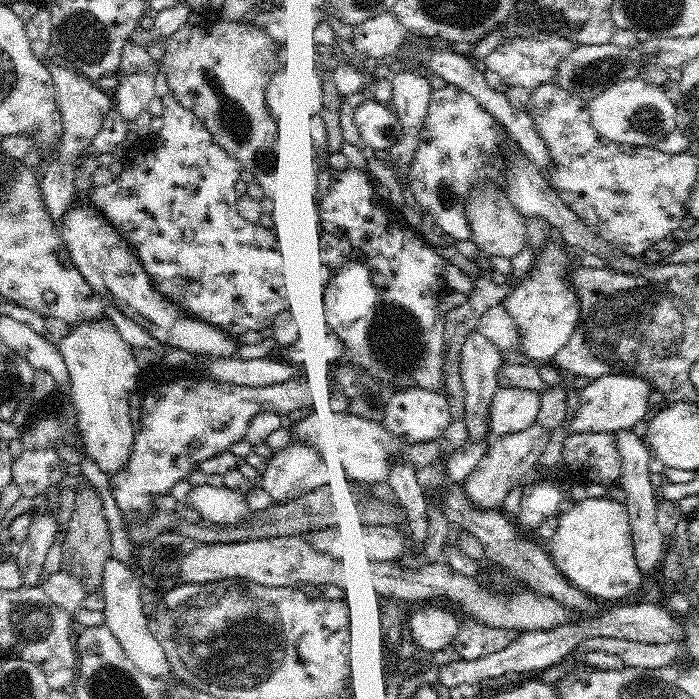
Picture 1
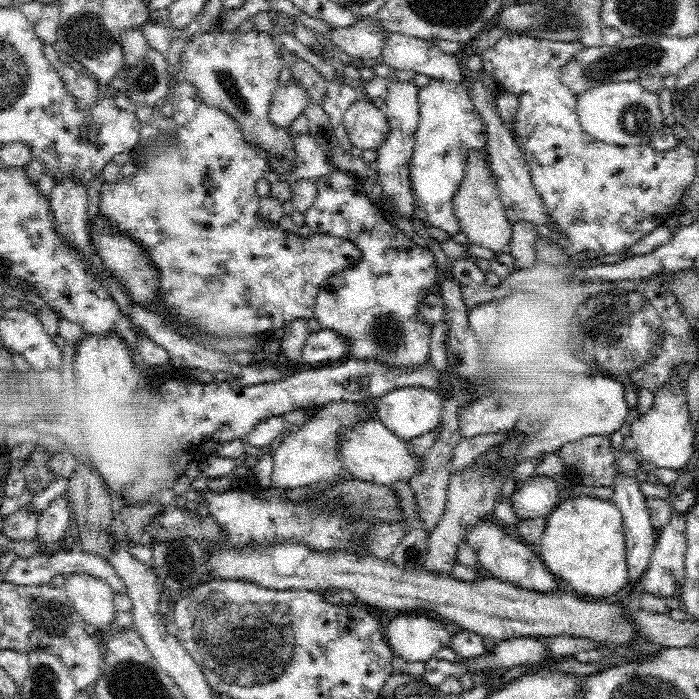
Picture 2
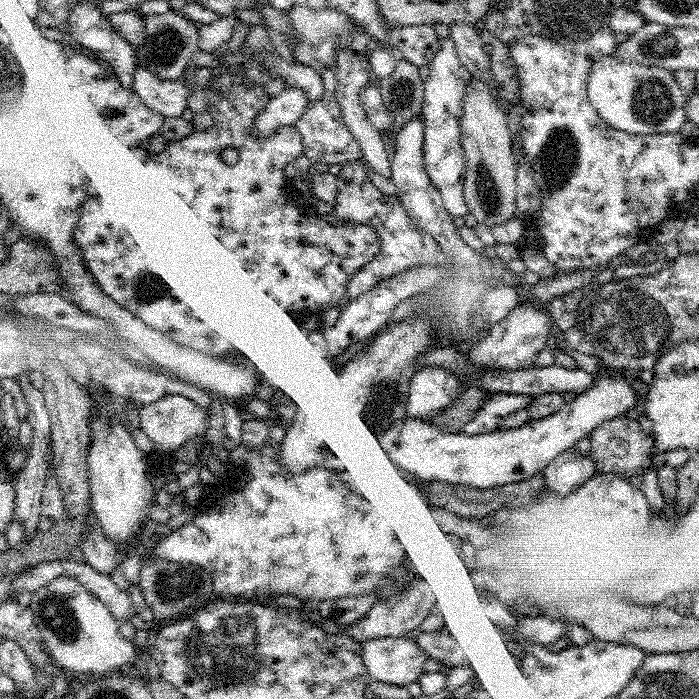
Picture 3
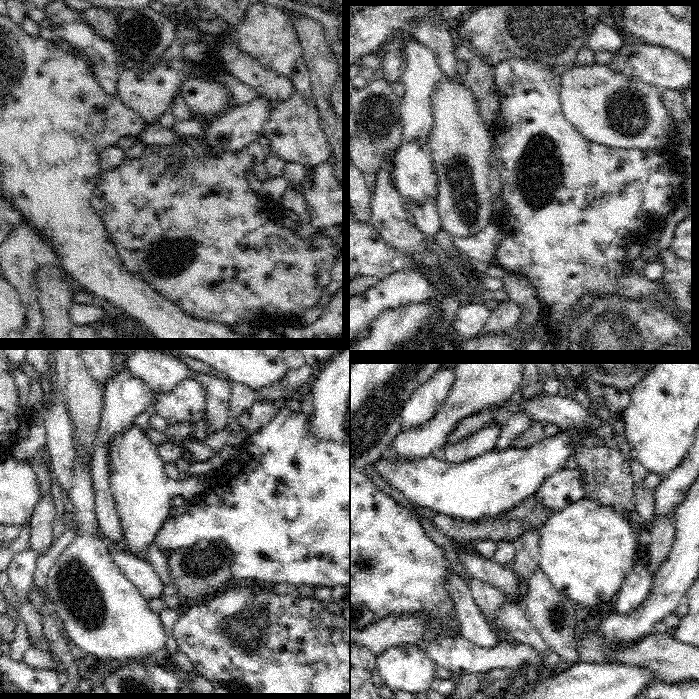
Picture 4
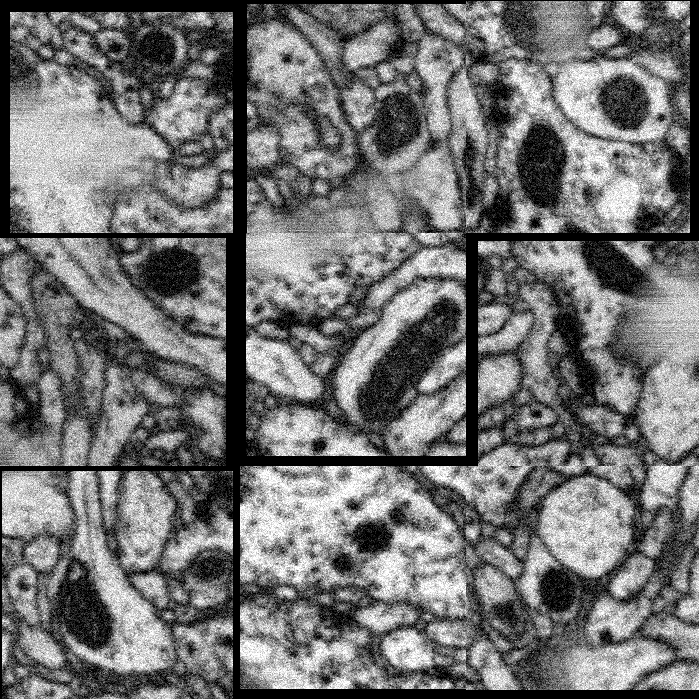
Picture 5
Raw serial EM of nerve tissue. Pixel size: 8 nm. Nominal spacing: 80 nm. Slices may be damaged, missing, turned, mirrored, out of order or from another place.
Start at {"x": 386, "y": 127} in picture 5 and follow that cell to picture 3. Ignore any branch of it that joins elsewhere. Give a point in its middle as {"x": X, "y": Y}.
{"x": 403, "y": 95}

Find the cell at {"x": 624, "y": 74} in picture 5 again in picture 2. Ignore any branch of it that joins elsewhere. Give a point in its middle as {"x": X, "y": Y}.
{"x": 625, "y": 114}

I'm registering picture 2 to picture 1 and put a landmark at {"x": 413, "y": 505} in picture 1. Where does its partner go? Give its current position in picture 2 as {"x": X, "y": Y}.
{"x": 403, "y": 506}

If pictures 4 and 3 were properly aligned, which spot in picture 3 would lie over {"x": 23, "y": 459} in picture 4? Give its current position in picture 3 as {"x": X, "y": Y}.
{"x": 11, "y": 475}

